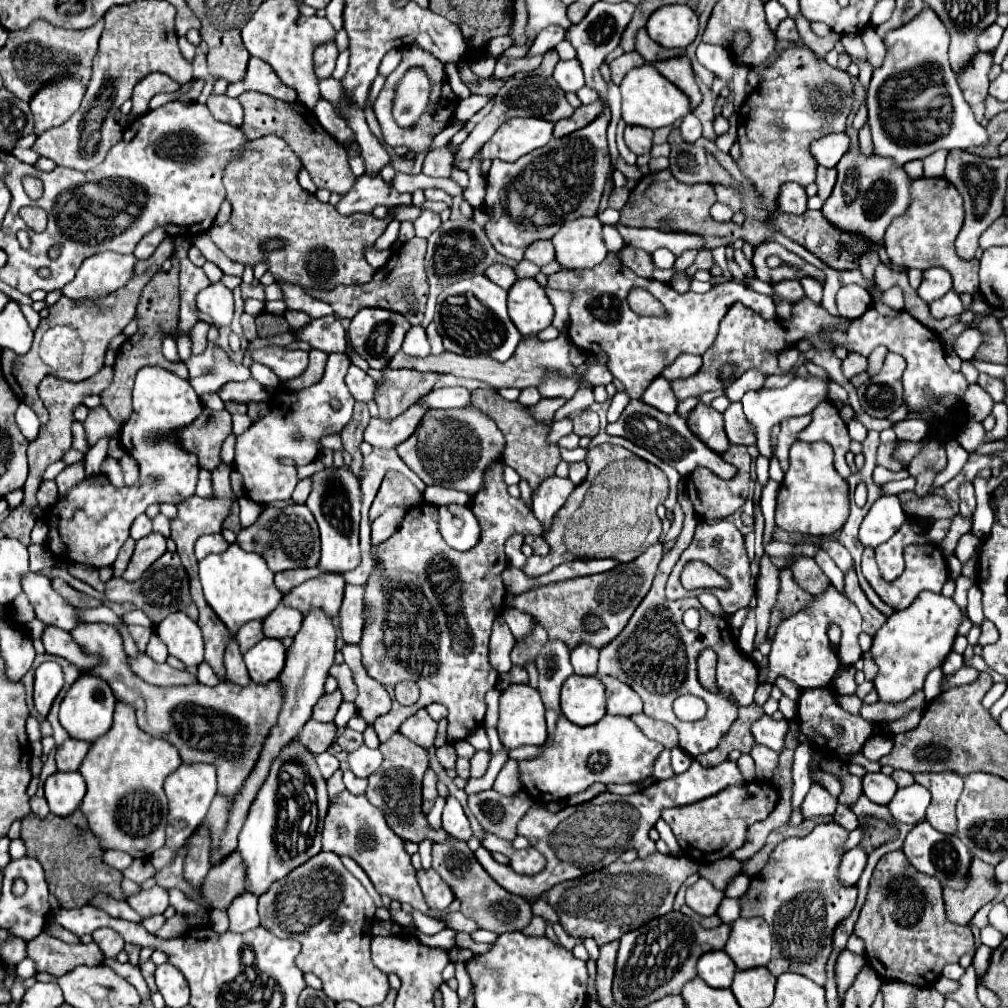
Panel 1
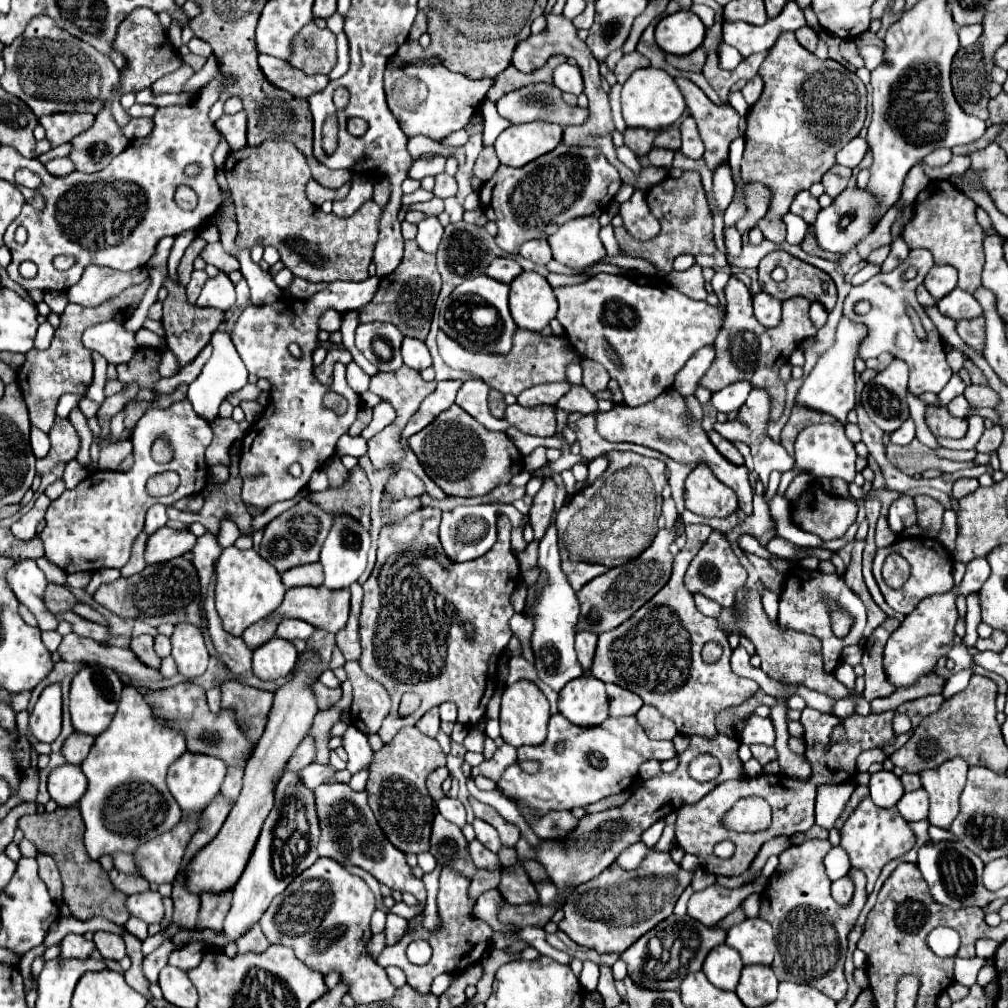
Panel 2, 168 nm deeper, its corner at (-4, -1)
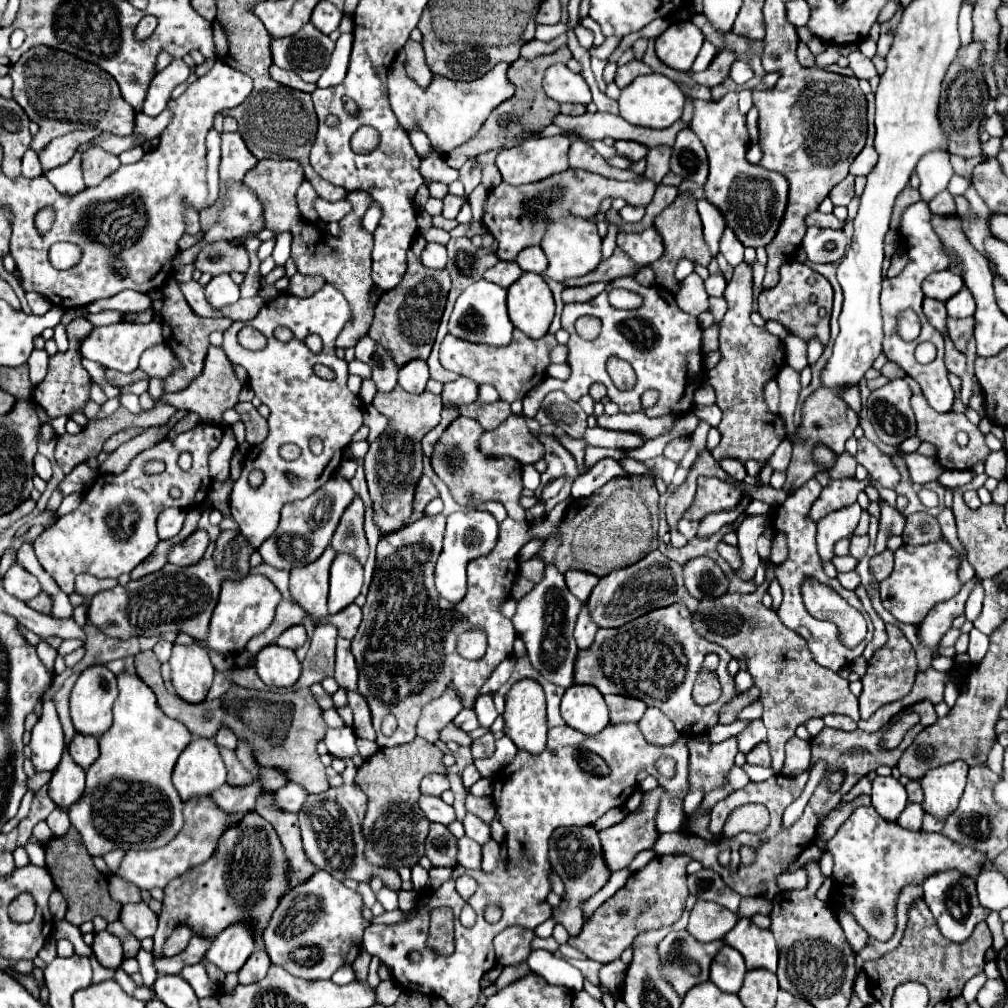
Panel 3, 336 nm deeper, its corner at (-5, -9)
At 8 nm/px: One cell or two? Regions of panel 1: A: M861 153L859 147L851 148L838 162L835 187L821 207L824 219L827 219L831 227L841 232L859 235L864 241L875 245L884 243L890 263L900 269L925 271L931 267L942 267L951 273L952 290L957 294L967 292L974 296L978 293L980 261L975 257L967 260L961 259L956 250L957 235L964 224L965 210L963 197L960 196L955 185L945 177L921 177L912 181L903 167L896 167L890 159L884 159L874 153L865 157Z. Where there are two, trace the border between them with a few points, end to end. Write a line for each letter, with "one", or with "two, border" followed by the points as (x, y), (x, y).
A: two, border (912, 181), (909, 187), (910, 201), (903, 213), (886, 228), (884, 242)

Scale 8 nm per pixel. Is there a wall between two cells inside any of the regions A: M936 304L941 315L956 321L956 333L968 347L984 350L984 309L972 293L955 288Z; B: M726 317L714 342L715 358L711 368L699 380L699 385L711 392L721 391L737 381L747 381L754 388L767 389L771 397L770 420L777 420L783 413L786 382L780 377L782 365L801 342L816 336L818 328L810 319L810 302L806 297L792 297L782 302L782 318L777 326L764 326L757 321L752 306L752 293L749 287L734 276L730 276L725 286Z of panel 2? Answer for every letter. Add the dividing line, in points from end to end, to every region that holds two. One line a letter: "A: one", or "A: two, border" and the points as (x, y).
A: two, border (983, 316), (969, 318), (956, 321)
B: one

